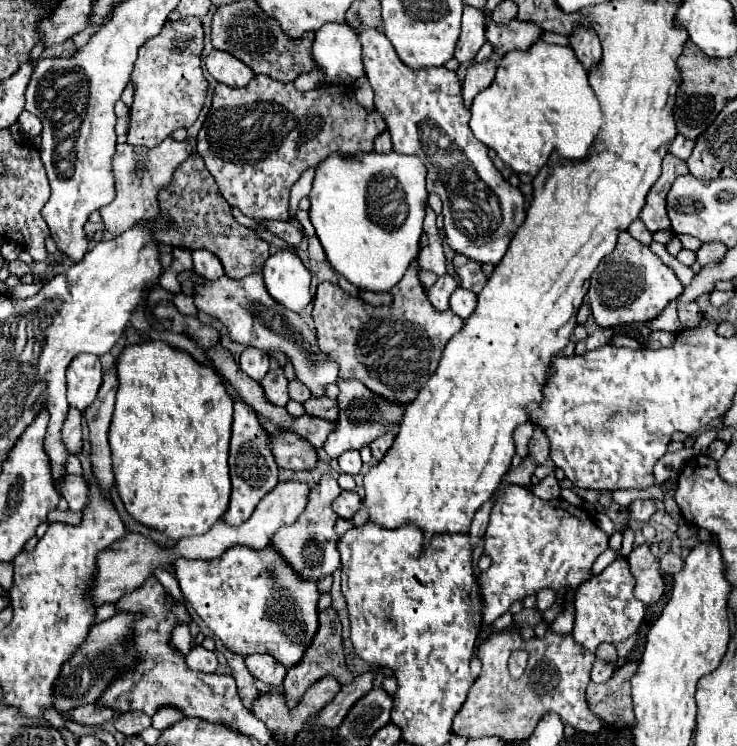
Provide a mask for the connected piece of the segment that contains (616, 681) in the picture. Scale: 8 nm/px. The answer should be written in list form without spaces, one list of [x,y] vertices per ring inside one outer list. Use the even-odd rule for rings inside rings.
[[[627,662],[615,670],[605,684],[591,682],[587,686],[589,708],[611,728],[629,728],[633,724],[633,702],[629,680],[637,670],[637,662]]]

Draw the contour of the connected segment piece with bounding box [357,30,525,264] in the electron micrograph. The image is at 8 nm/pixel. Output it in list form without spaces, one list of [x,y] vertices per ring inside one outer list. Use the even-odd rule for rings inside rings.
[[[363,30],[357,36],[363,44],[363,64],[369,84],[373,86],[375,92],[375,108],[383,114],[387,122],[387,130],[393,140],[393,150],[419,156],[427,166],[427,190],[439,194],[443,200],[443,218],[445,218],[443,230],[449,248],[455,254],[465,254],[467,258],[473,258],[481,264],[485,262],[497,264],[507,252],[513,234],[525,220],[523,196],[517,188],[513,188],[507,180],[503,180],[503,176],[487,156],[487,148],[481,142],[477,142],[477,138],[471,134],[467,126],[471,112],[463,106],[461,82],[457,74],[447,68],[425,68],[425,70],[407,68],[401,62],[401,58],[397,58],[397,52],[393,50],[389,38],[385,38],[385,34],[379,30]]]

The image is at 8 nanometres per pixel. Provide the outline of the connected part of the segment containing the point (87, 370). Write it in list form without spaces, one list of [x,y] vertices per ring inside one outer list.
[[[77,354],[67,368],[67,400],[81,412],[95,400],[101,386],[101,364],[99,356]]]

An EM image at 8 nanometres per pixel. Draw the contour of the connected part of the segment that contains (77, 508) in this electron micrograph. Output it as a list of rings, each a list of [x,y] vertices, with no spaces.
[[[65,474],[63,486],[61,486],[61,496],[69,502],[69,510],[73,512],[83,512],[87,500],[89,500],[89,488],[87,482],[81,474]]]

